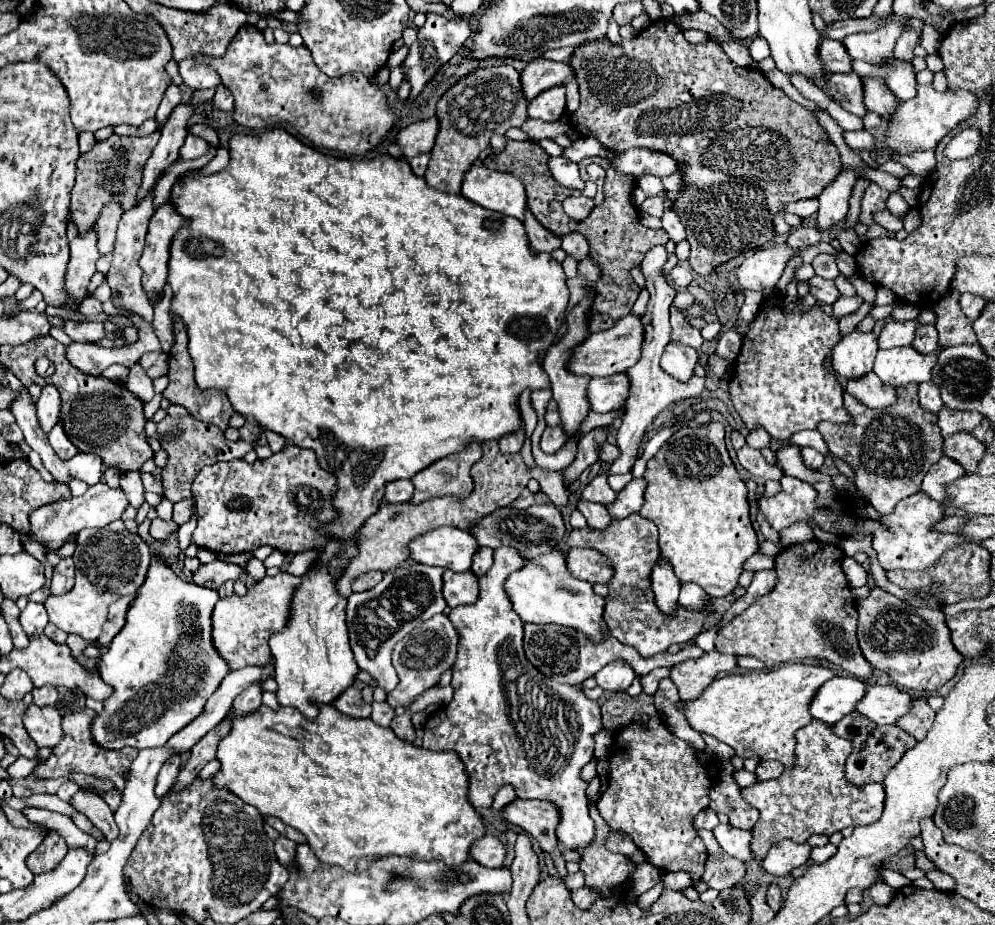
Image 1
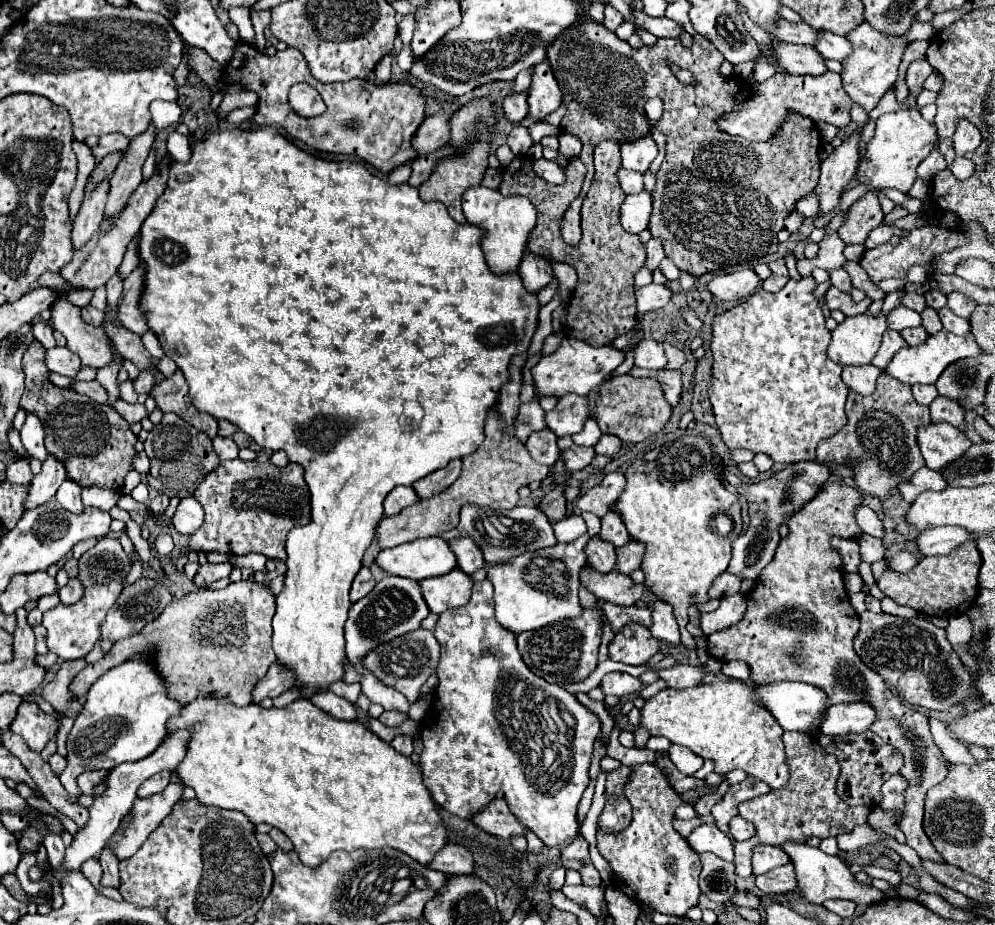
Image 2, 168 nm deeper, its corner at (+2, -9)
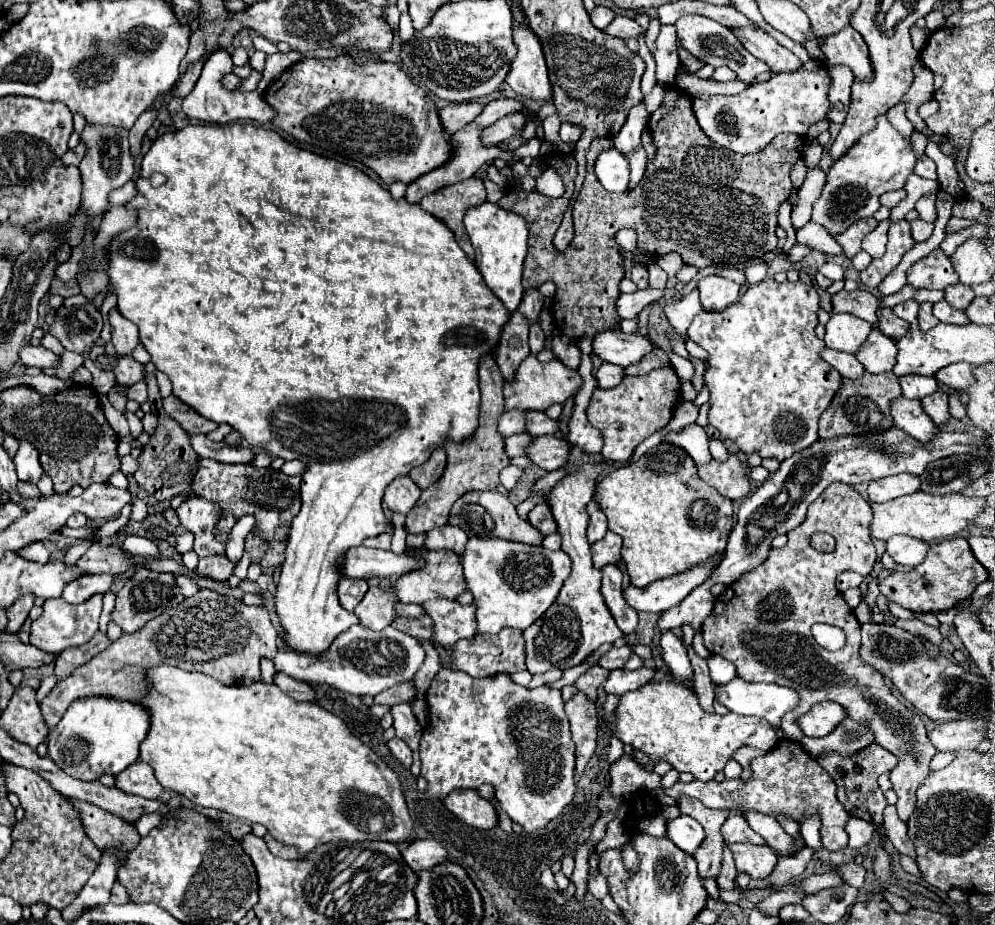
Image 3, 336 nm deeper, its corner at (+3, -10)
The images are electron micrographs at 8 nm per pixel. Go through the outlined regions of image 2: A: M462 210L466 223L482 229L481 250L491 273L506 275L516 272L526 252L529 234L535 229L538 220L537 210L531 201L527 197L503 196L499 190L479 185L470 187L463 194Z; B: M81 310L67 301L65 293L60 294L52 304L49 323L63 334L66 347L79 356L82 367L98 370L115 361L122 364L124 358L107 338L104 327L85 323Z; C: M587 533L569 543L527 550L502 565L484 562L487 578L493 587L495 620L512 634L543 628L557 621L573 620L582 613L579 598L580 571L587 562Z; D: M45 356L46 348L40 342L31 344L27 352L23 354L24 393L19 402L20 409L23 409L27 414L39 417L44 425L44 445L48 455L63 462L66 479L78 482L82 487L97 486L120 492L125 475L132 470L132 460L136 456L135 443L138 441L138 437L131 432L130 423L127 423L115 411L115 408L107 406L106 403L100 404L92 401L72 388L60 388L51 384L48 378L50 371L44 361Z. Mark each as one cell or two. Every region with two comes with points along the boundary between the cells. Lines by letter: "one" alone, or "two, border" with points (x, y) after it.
A: one
B: one
C: one
D: one

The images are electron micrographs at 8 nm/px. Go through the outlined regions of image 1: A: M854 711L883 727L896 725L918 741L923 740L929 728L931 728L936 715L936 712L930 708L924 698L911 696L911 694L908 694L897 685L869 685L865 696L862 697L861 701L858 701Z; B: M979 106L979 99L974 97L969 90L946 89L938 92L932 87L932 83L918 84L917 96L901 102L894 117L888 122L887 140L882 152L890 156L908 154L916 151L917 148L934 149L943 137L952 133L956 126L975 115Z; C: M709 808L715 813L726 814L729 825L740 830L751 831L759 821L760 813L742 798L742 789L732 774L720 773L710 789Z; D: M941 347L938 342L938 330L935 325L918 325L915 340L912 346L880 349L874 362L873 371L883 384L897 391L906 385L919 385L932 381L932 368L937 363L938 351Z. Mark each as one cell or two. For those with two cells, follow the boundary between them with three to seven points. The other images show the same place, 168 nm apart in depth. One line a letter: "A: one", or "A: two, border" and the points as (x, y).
A: two, border (916, 698), (909, 711), (901, 716), (895, 722), (896, 724)
B: one
C: one
D: two, border (912, 347), (924, 354), (937, 353)

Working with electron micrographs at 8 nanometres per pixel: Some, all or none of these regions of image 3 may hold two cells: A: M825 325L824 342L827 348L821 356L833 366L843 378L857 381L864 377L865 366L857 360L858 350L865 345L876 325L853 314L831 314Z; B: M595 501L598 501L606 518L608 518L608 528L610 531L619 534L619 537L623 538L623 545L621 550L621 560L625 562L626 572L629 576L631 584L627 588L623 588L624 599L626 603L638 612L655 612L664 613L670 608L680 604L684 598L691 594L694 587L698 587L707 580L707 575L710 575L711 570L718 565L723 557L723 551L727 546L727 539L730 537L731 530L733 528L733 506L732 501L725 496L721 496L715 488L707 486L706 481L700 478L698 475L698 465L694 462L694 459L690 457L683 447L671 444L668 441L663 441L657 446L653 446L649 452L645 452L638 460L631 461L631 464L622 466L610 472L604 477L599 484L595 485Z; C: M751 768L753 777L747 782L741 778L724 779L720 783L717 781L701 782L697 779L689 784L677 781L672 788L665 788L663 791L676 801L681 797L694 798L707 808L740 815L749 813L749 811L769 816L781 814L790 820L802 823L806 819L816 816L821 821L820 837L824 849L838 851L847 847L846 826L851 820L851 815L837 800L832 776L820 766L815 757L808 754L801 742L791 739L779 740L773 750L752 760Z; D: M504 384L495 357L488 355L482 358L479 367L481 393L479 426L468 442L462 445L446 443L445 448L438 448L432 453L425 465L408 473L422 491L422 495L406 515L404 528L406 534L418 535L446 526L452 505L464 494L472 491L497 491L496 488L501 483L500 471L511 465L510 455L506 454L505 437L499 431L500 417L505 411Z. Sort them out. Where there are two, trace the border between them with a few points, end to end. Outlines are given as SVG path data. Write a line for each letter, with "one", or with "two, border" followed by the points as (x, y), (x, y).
A: two, border (827, 348), (841, 351), (854, 355)
B: two, border (720, 557), (714, 556), (707, 563), (653, 581), (643, 587), (631, 583)
C: one
D: two, border (445, 448), (446, 464), (443, 472), (436, 482), (422, 491)

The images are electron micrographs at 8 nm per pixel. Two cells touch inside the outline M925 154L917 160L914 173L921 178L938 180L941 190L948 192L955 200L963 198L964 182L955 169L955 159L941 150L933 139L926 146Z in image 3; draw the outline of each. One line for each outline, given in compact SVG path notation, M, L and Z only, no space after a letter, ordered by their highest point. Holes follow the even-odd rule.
M933 139L926 146L925 154L930 156L937 166L937 180L941 190L948 192L955 200L963 198L964 182L955 169L955 159L941 150L940 144Z
M922 154L922 158L917 160L916 166L914 168L914 173L921 178L936 180L937 179L937 166L936 162L932 160L930 156Z

